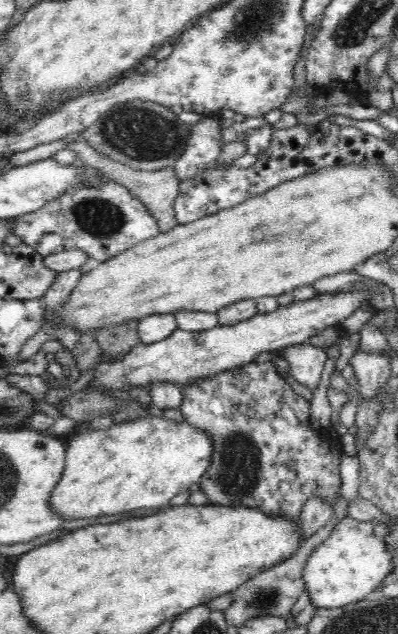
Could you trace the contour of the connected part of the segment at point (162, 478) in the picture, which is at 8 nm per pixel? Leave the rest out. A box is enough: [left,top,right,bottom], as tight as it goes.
[51,415,213,520]

